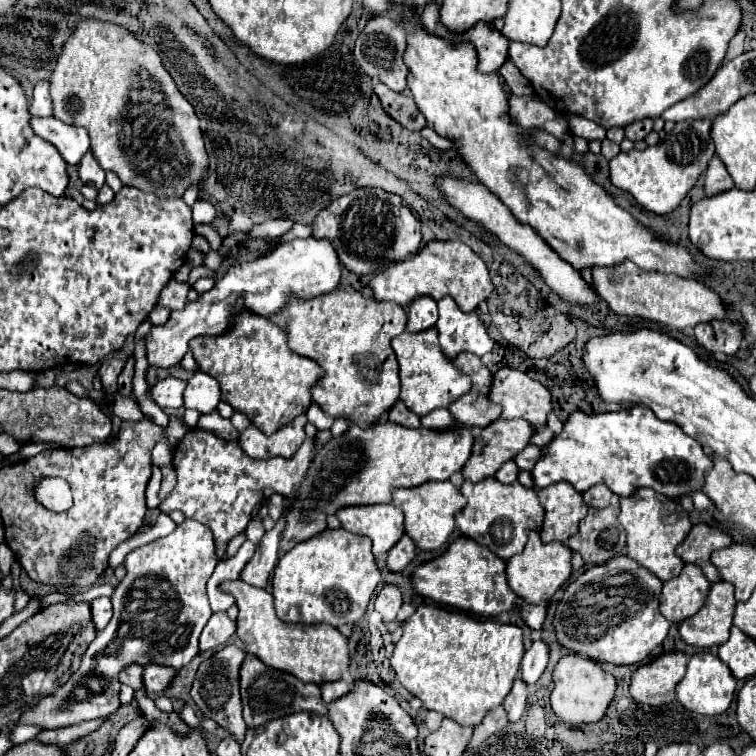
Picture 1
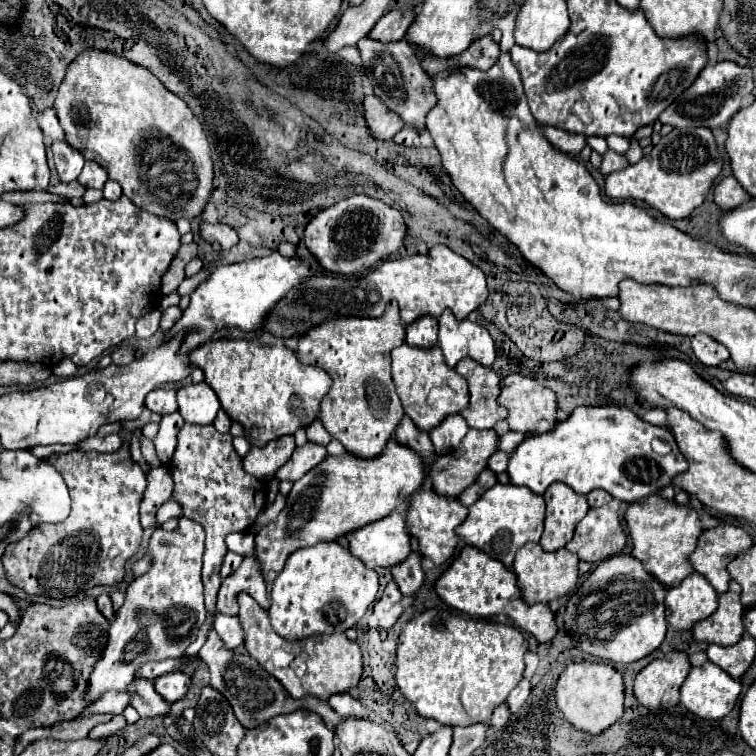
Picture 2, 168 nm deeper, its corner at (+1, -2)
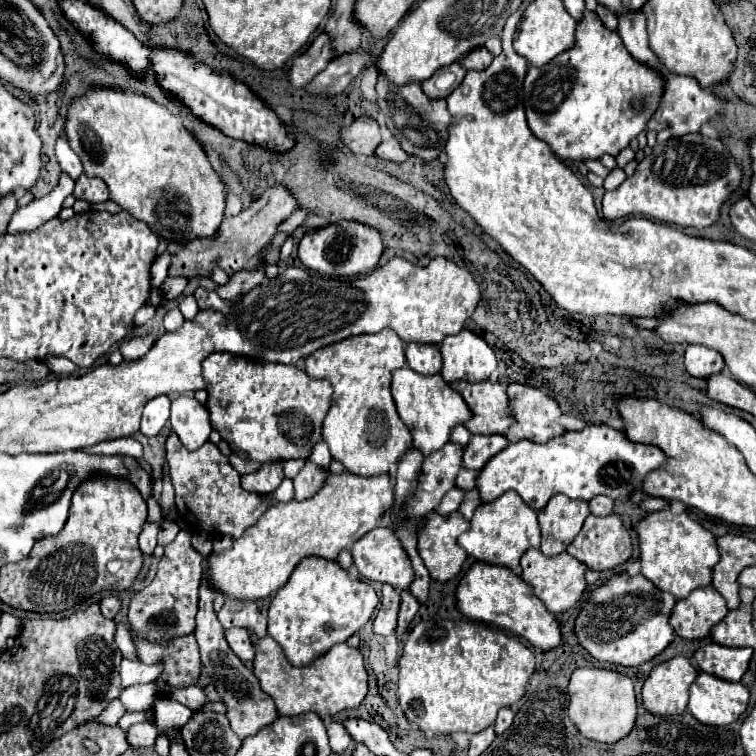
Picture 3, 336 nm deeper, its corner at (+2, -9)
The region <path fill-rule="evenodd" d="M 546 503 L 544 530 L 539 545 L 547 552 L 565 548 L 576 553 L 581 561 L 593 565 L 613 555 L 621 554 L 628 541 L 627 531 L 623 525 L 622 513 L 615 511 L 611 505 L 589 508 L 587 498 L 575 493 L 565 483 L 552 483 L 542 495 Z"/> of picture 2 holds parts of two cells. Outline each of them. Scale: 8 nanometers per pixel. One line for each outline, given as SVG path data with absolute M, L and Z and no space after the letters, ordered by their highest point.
M552 483L542 495L546 503L544 530L539 545L547 552L564 548L577 524L589 512L587 498L565 483Z
M611 505L590 508L576 526L574 536L565 549L576 553L581 561L593 565L621 554L628 541L622 513Z

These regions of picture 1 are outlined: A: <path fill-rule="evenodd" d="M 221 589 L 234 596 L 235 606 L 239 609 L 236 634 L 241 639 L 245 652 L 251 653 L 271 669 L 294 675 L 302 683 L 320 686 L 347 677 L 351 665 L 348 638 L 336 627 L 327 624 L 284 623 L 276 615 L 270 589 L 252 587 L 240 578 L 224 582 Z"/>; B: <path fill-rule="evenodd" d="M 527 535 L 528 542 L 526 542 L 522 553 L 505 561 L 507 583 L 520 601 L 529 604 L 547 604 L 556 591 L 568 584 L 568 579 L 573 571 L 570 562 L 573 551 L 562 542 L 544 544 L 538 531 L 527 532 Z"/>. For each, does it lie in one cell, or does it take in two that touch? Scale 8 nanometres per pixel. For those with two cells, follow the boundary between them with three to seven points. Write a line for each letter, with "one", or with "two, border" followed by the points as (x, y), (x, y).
A: one
B: one

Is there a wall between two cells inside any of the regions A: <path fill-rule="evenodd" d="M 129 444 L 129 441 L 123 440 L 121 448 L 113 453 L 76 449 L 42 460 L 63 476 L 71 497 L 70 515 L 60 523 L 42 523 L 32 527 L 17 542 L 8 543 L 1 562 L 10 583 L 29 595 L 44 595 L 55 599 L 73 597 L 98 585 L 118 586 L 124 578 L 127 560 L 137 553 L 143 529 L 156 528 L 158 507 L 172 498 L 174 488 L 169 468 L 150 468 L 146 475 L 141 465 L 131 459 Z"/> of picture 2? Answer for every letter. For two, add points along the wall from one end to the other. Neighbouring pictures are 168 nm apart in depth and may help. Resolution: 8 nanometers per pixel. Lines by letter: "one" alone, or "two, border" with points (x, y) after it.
A: two, border (146, 475), (146, 486), (139, 503), (139, 522), (143, 528)

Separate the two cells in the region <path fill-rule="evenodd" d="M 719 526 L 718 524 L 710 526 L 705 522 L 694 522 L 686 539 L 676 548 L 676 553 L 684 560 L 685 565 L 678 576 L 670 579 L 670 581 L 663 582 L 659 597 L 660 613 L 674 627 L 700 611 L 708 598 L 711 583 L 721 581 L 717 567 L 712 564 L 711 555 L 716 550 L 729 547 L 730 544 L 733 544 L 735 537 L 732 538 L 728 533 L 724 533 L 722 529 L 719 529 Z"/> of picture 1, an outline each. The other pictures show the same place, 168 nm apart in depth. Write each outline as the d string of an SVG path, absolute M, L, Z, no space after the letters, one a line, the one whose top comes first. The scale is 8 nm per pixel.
M694 522L686 539L676 548L676 553L684 560L684 564L690 563L700 567L710 584L721 581L717 567L712 564L712 553L729 547L735 540L735 537L732 538L728 533L724 533L719 526L718 524L710 526L705 522Z
M685 563L678 576L663 582L659 597L660 613L672 626L677 627L704 607L710 586L700 567Z

